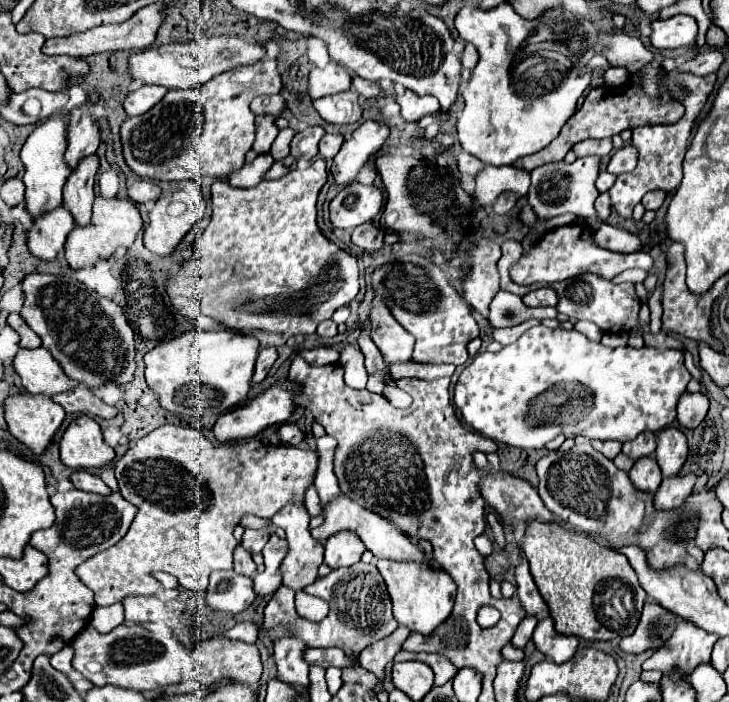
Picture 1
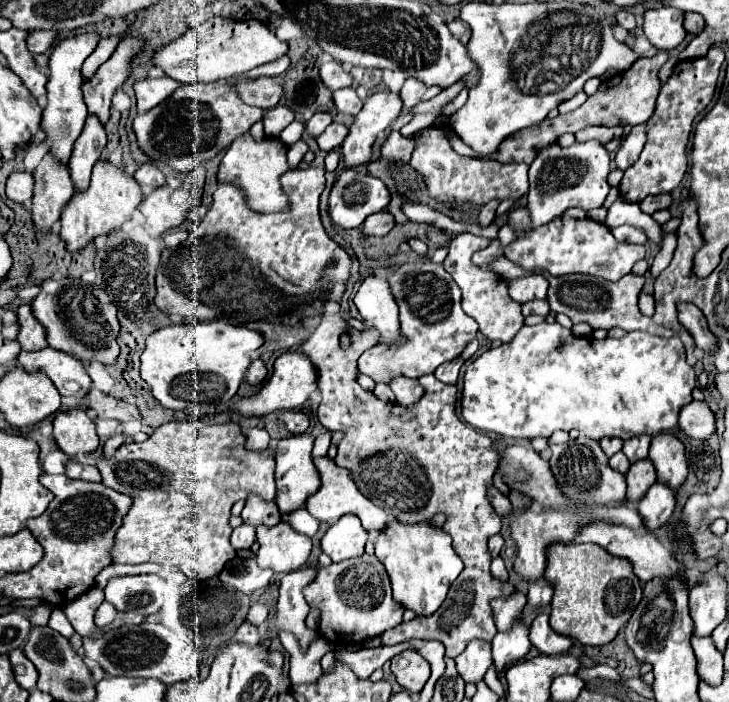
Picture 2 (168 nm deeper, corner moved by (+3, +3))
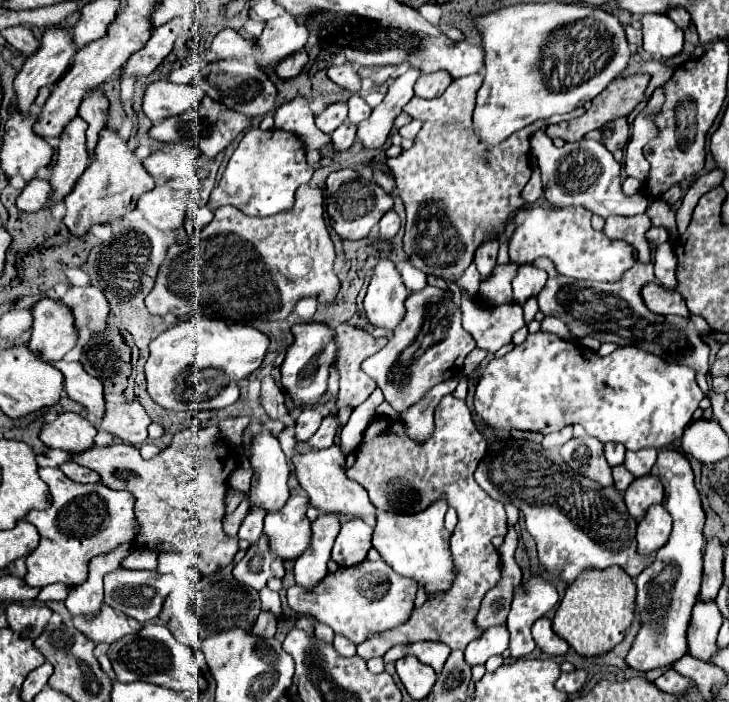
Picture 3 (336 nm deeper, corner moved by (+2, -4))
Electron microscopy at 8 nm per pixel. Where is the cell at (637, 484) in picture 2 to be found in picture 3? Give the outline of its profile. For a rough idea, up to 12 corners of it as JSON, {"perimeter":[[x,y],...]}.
{"perimeter":[[652,474],[636,478],[624,492],[634,518],[664,498],[662,482]]}

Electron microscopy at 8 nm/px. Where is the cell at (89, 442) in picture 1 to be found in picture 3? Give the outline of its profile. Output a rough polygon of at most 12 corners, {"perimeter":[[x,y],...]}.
{"perimeter":[[76,412],[44,424],[48,448],[80,454],[94,446],[96,428]]}

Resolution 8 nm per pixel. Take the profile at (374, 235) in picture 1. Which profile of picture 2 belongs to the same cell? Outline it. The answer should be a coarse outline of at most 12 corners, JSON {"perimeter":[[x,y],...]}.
{"perimeter":[[389,211],[373,213],[363,223],[363,235],[385,237],[395,227]]}

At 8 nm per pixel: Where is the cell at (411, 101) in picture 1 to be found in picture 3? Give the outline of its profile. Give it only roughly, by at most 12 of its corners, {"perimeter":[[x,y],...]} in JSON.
{"perimeter":[[448,72],[424,74],[414,96],[438,98],[452,82]]}

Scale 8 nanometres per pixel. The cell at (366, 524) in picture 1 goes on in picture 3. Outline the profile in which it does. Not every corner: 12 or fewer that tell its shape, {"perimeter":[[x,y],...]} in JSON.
{"perimeter":[[336,444],[294,446],[296,478],[318,512],[376,514],[368,492],[344,474]]}

